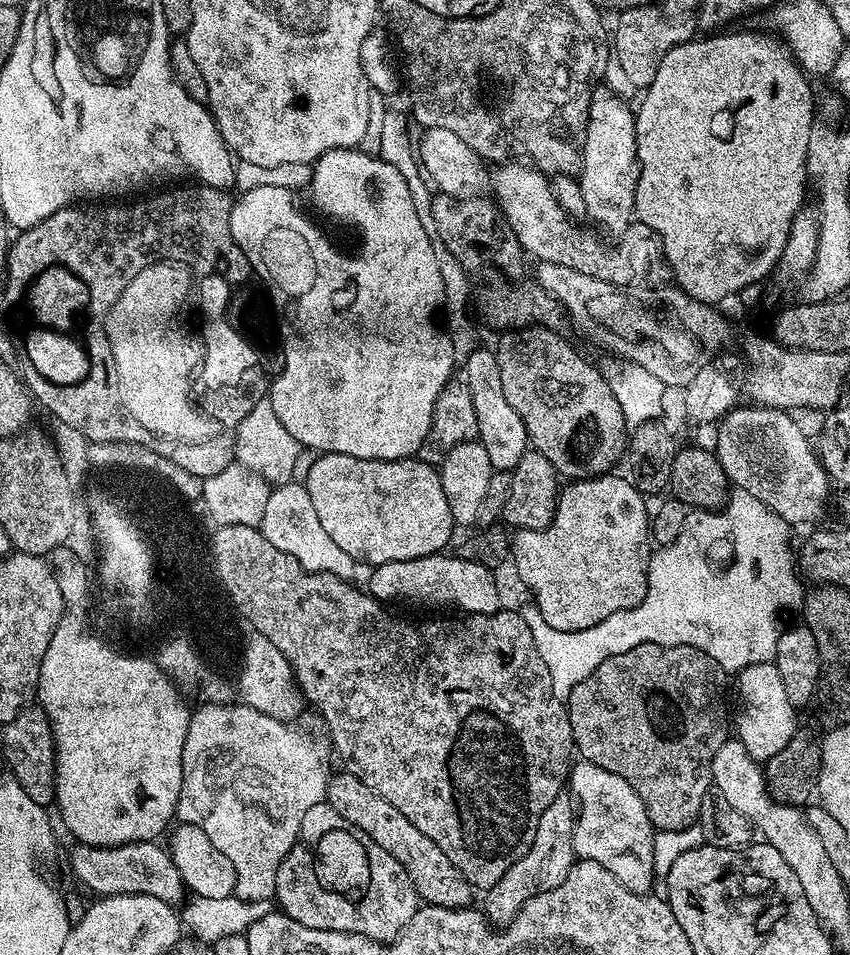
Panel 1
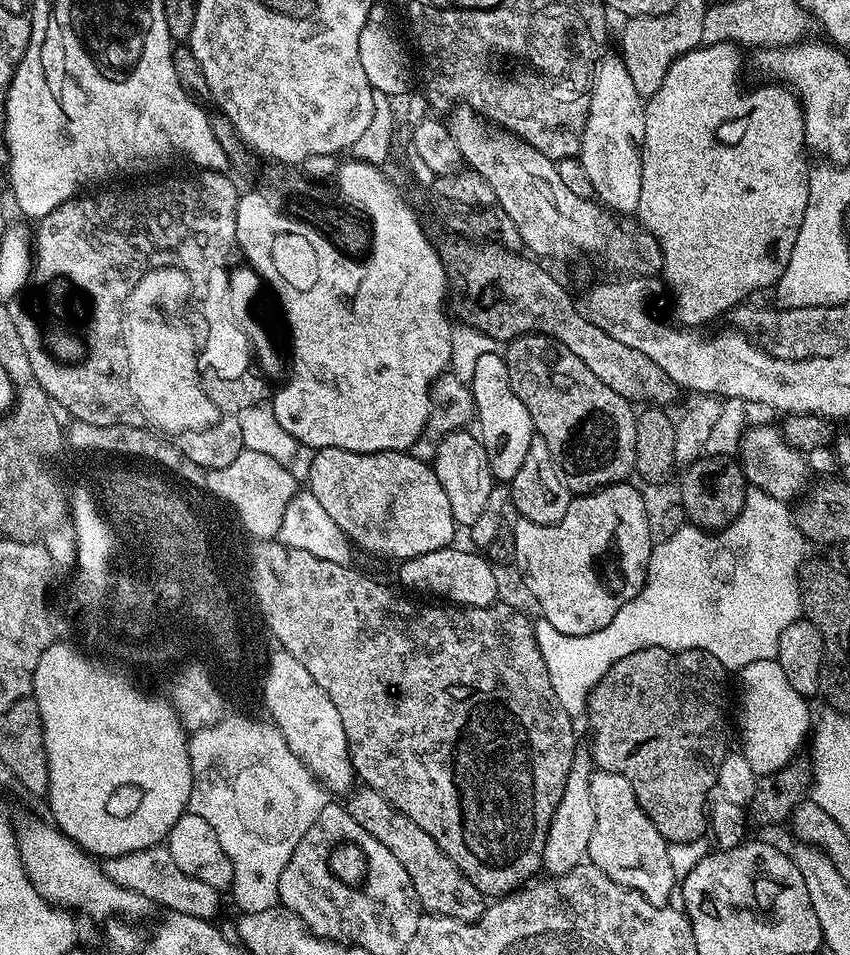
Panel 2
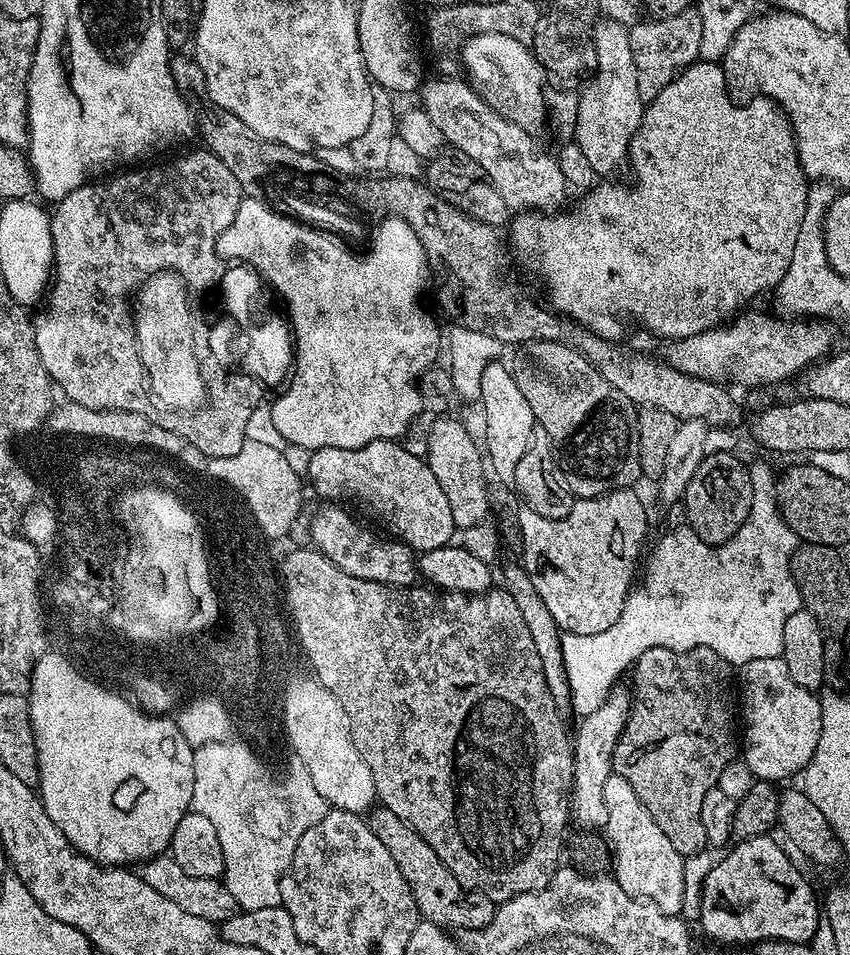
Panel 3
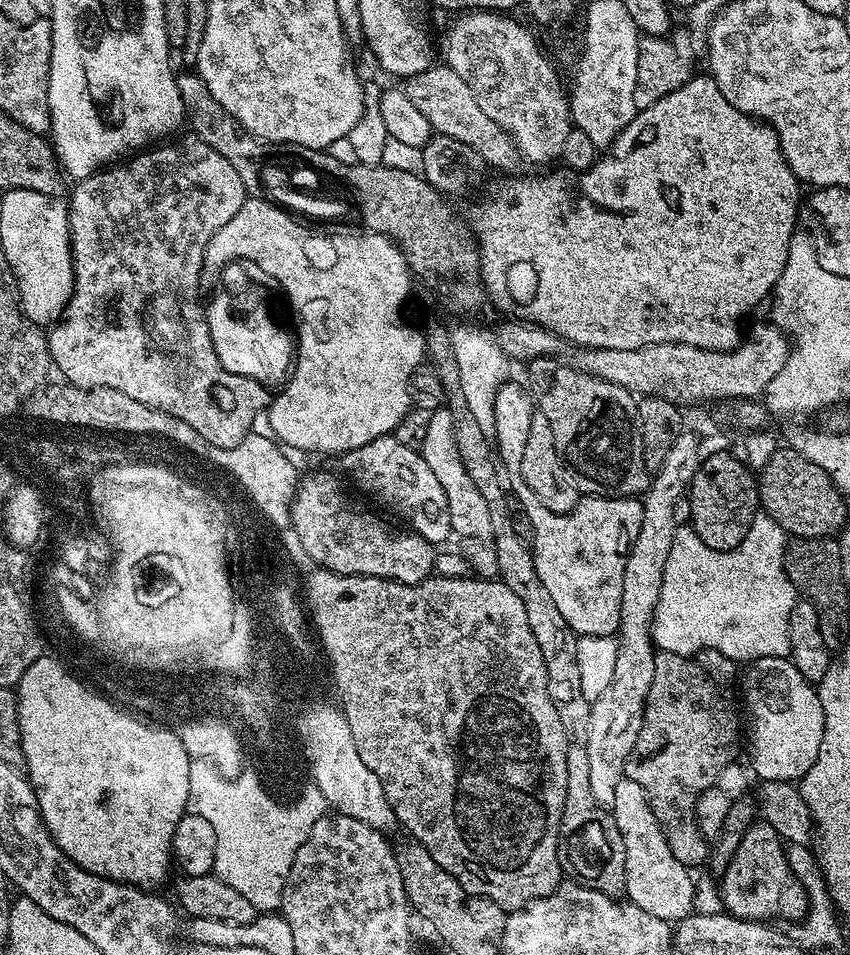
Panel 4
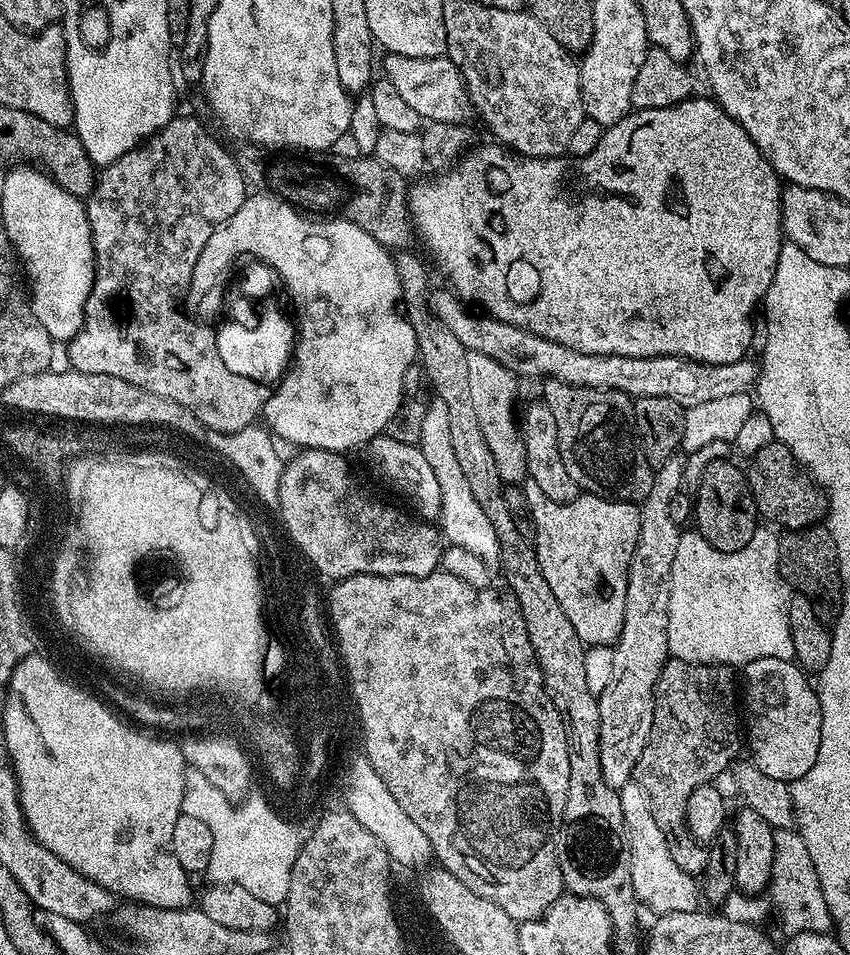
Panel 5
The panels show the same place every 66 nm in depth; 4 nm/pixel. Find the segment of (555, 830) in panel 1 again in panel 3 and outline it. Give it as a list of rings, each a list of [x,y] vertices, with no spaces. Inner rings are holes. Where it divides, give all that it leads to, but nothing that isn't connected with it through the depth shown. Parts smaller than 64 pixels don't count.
[[[613,687],[602,706],[594,710],[594,714],[583,717],[579,721],[580,729],[575,729],[572,740],[572,794],[570,797],[570,812],[584,828],[603,829],[606,822],[606,802],[602,802],[602,786],[606,778],[613,775],[612,755],[614,746],[624,727],[628,716],[632,713],[632,698],[627,687]]]

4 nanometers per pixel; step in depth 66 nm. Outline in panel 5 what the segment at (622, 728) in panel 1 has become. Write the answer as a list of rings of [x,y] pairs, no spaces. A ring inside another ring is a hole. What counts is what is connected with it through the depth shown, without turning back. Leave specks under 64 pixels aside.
[[[669,658],[664,664],[662,674],[656,683],[654,722],[650,726],[650,738],[646,738],[646,746],[642,749],[642,758],[638,758],[638,762],[632,771],[635,783],[640,784],[642,790],[646,790],[646,794],[650,794],[650,810],[654,813],[654,822],[658,822],[658,826],[662,826],[662,830],[666,834],[666,842],[670,846],[670,858],[674,858],[674,862],[678,862],[678,866],[682,866],[682,870],[686,870],[691,876],[695,877],[699,877],[706,870],[708,848],[701,841],[692,837],[690,830],[686,826],[686,802],[690,802],[690,794],[693,790],[703,784],[713,783],[716,776],[729,771],[730,765],[741,755],[739,752],[740,740],[742,744],[742,732],[740,736],[740,716],[736,713],[736,700],[738,704],[738,676],[737,673],[735,676],[732,672],[735,671],[727,664],[700,664],[697,660]]]

